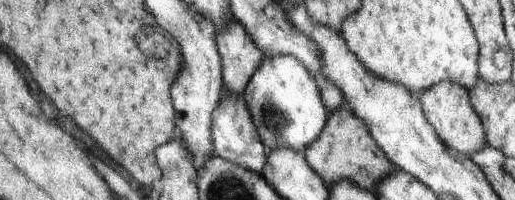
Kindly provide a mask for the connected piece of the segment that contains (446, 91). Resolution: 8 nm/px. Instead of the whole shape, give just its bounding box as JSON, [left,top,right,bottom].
[420,80,486,157]

